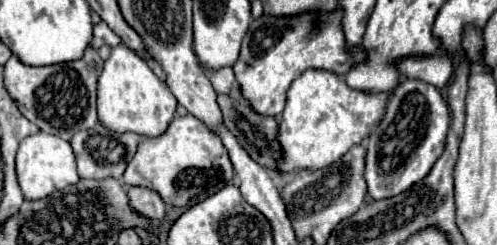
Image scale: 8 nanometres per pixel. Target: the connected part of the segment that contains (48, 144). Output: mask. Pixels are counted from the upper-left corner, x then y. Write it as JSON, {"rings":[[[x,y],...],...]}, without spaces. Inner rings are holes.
{"rings":[[[37,131],[35,135],[25,137],[17,151],[17,177],[25,199],[43,199],[53,191],[59,191],[59,189],[65,189],[67,185],[77,183],[79,175],[75,167],[75,155],[73,155],[71,143],[43,131]]]}

